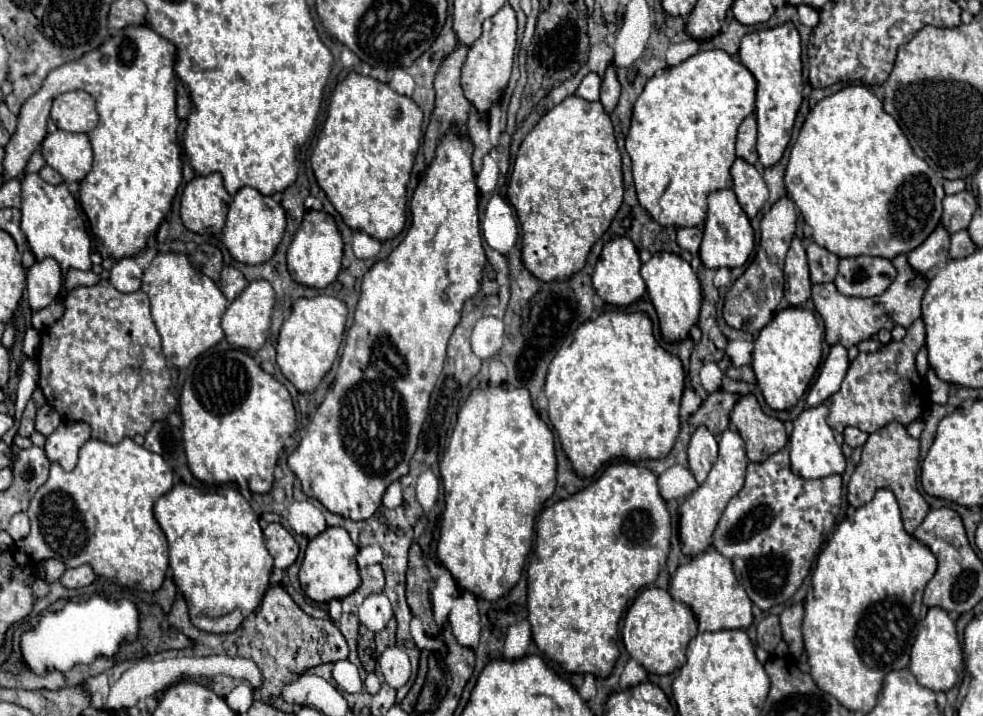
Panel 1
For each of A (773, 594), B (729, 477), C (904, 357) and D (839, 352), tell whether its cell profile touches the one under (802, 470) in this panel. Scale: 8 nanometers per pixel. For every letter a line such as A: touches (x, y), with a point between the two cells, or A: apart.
A: touches (800, 475)
B: apart
C: touches (826, 418)
D: touches (815, 405)

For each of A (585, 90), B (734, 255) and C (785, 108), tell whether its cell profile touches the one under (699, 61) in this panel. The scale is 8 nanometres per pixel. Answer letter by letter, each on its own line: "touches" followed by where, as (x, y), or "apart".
A: apart
B: touches (706, 203)
C: touches (753, 77)

